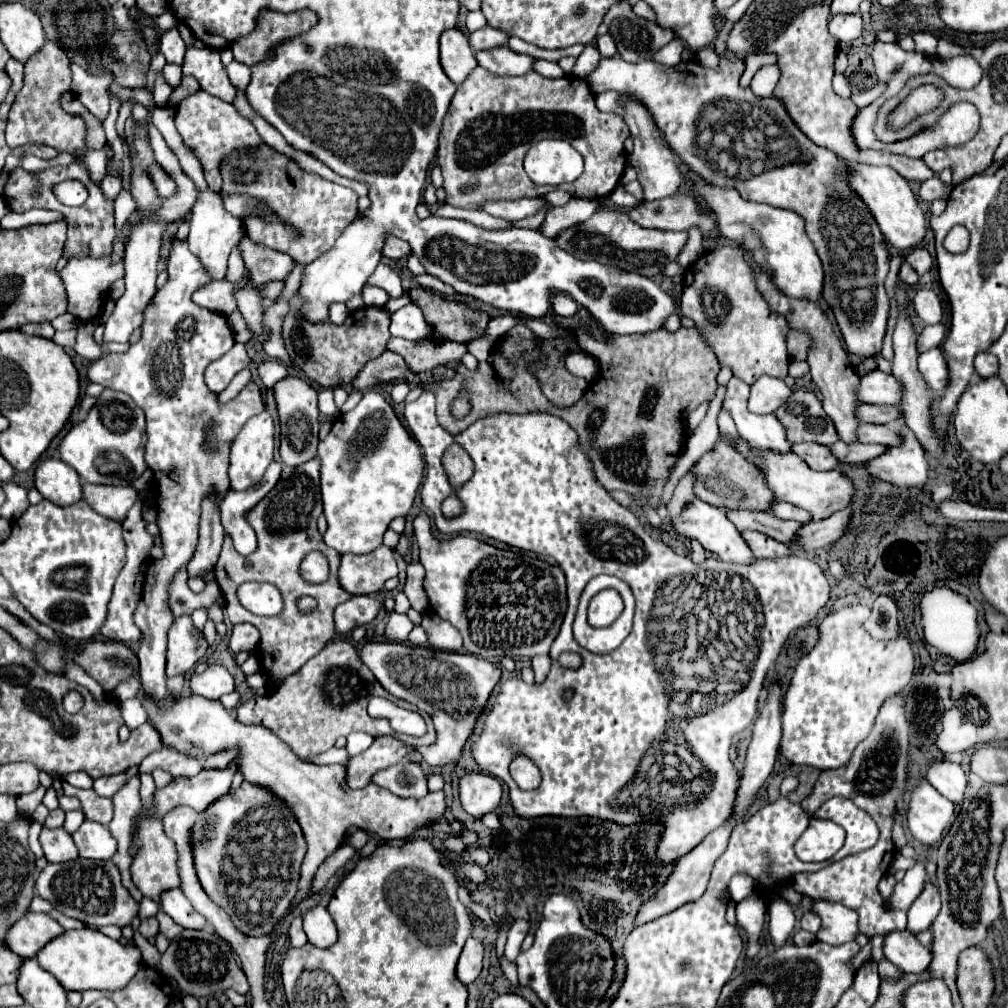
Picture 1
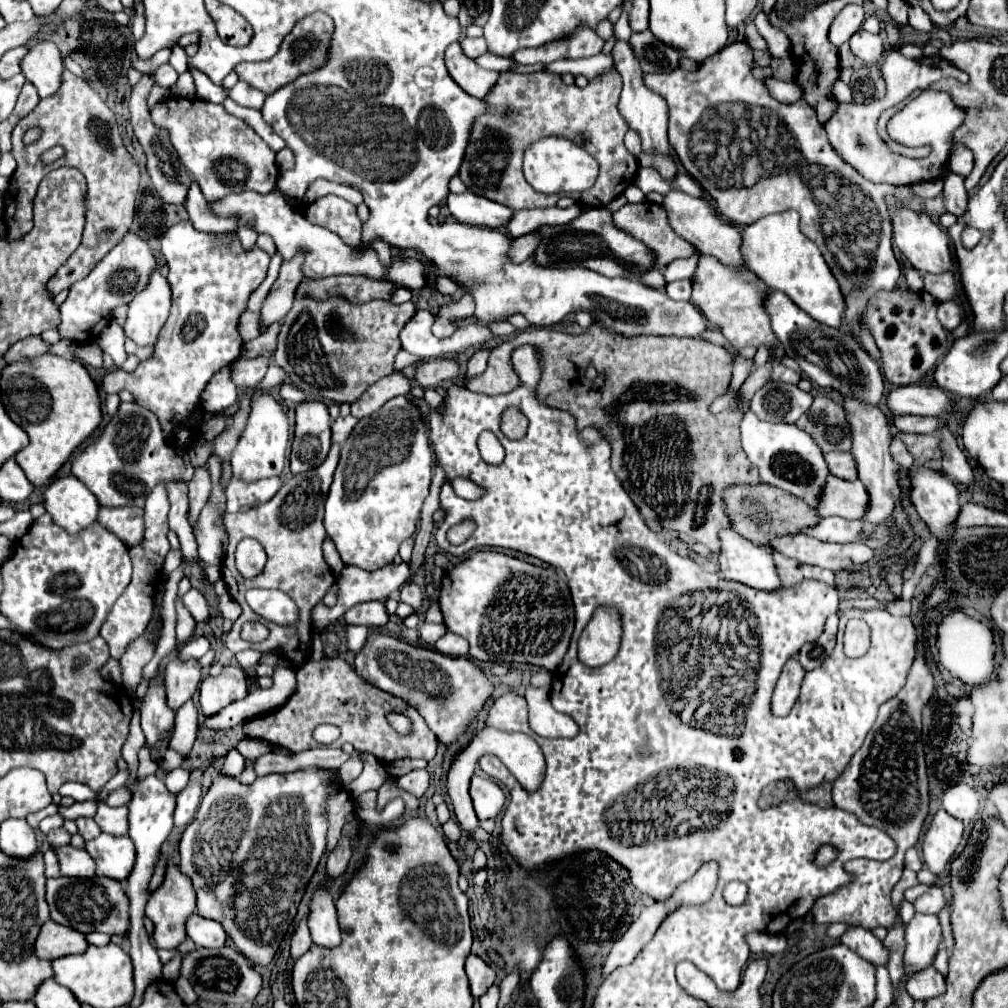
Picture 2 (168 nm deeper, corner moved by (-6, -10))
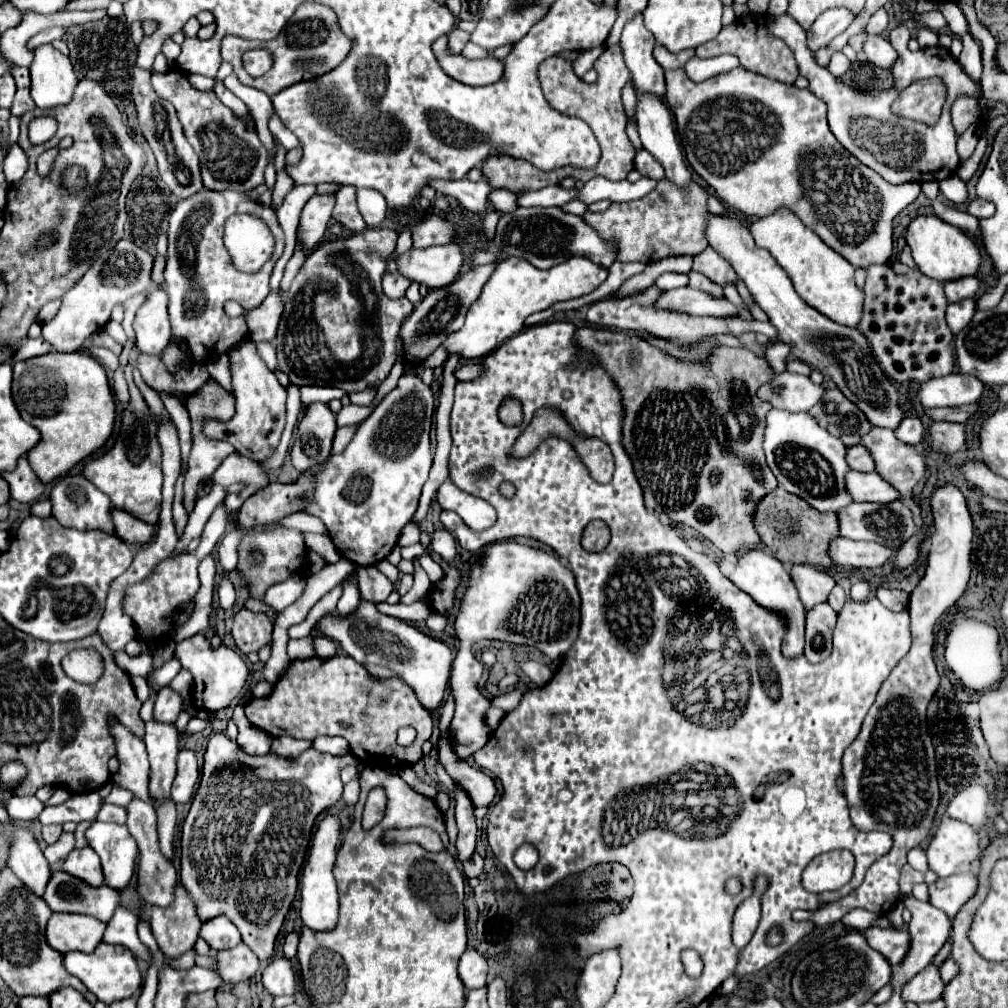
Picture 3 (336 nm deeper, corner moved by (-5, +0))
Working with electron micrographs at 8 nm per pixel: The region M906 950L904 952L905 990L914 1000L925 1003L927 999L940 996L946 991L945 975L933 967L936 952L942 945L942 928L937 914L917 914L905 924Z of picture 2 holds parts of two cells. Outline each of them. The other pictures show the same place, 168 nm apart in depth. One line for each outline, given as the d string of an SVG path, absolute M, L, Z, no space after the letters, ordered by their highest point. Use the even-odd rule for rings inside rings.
M917 914L905 924L905 940L904 982L913 971L933 966L936 952L942 945L942 928L937 914Z
M933 966L925 970L913 971L905 981L905 990L914 1000L925 1003L927 999L940 996L946 991L945 975L939 973Z

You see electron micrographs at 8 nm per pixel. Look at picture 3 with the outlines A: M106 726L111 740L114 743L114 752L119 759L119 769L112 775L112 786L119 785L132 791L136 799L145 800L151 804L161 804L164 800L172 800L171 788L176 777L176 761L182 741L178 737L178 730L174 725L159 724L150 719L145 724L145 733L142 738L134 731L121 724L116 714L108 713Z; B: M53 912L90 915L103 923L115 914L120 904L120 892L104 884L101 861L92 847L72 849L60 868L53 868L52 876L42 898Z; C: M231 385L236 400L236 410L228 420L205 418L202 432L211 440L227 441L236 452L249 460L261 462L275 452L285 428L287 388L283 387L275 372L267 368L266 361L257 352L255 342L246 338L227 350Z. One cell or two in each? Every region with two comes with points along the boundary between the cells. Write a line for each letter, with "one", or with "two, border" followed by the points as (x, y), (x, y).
A: two, border (142, 737), (149, 762), (148, 792), (154, 803)
B: two, border (60, 869), (68, 871), (91, 886), (96, 887), (104, 884)
C: one

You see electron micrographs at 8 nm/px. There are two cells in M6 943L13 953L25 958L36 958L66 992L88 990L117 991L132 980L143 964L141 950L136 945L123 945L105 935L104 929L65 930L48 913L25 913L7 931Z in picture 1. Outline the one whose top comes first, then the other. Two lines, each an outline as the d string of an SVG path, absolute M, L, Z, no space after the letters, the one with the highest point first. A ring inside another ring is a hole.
M29 912L7 931L6 943L13 953L21 957L36 958L40 949L64 932L65 928L48 913Z
M73 929L65 930L63 935L59 935L48 942L43 949L36 956L36 960L46 971L49 971L66 992L78 991L83 993L88 990L99 991L117 991L123 989L132 980L135 973L140 970L143 964L141 950L136 945L123 945L120 941L110 938L105 935L104 929L90 930L90 929Z

